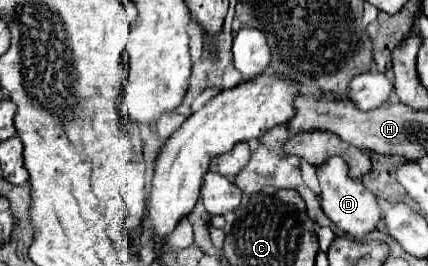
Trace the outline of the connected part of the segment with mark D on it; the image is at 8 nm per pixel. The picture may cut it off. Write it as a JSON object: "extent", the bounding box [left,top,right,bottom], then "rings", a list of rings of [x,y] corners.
{"extent":[317,157,381,239],"rings":[[[333,157],[325,165],[321,165],[317,169],[317,177],[319,177],[319,183],[321,183],[323,211],[337,227],[341,227],[347,235],[351,235],[355,239],[363,239],[371,231],[379,229],[381,207],[377,203],[377,197],[361,181],[353,181],[347,175],[347,165],[341,157]]]}

